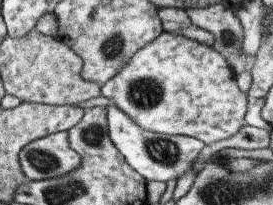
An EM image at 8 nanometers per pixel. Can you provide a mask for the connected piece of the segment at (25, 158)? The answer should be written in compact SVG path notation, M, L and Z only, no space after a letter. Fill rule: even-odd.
M56 132L30 141L19 151L19 164L26 180L47 180L66 175L78 167L80 156L70 149L67 132Z

